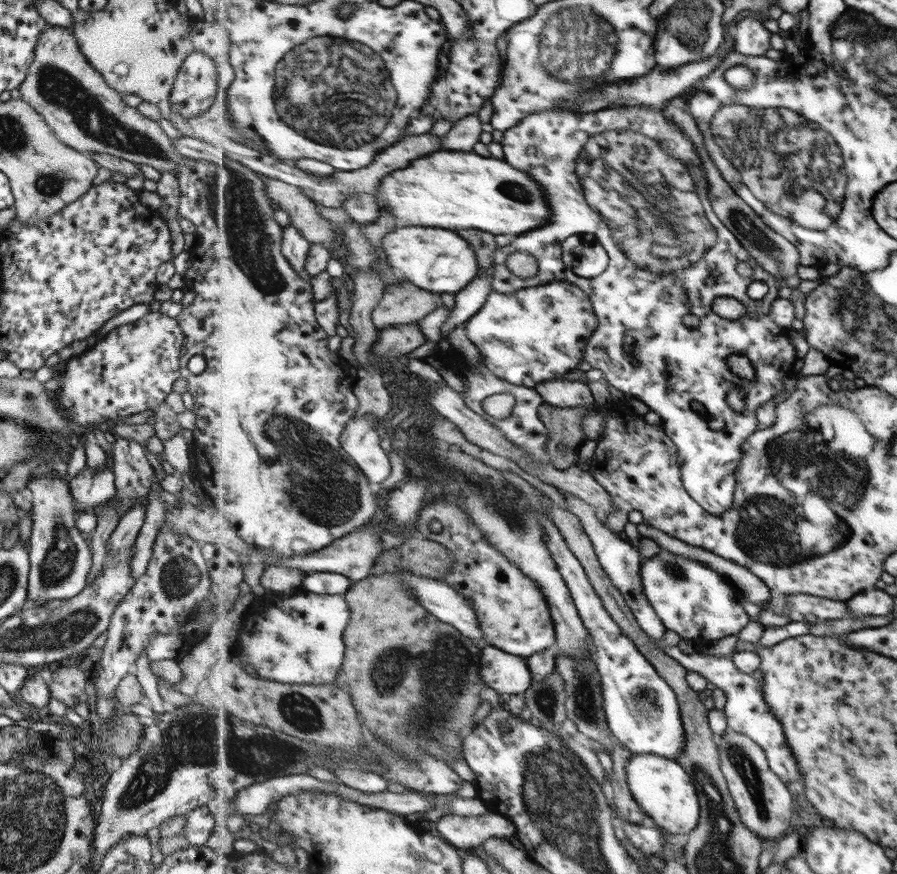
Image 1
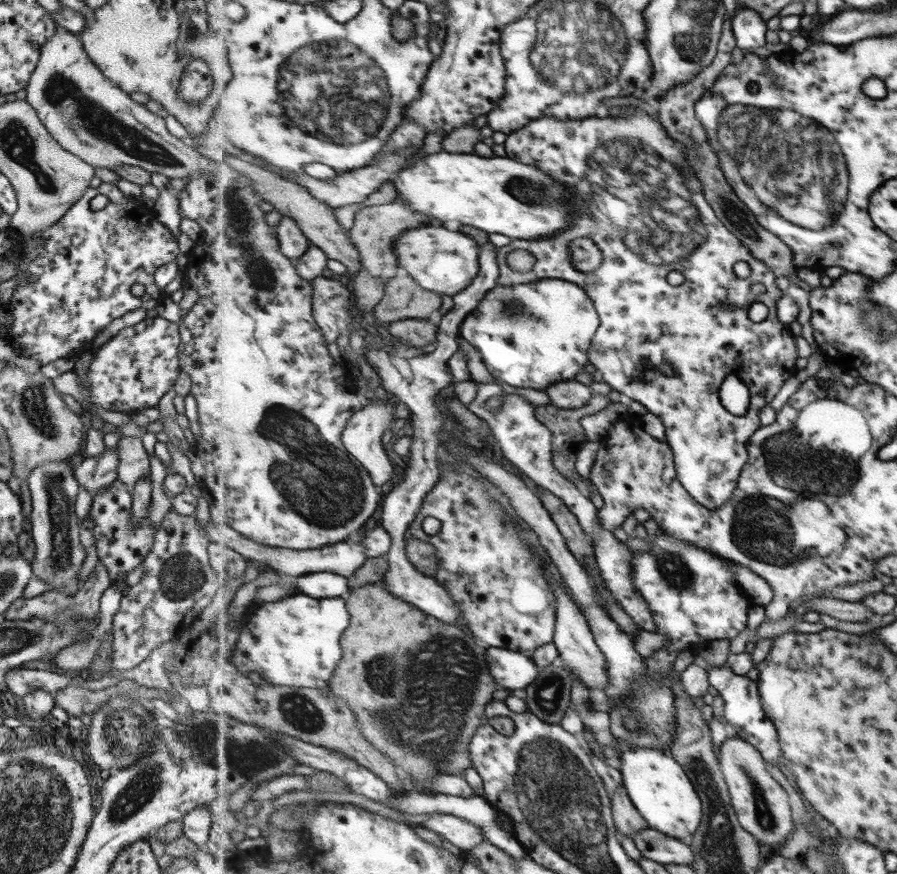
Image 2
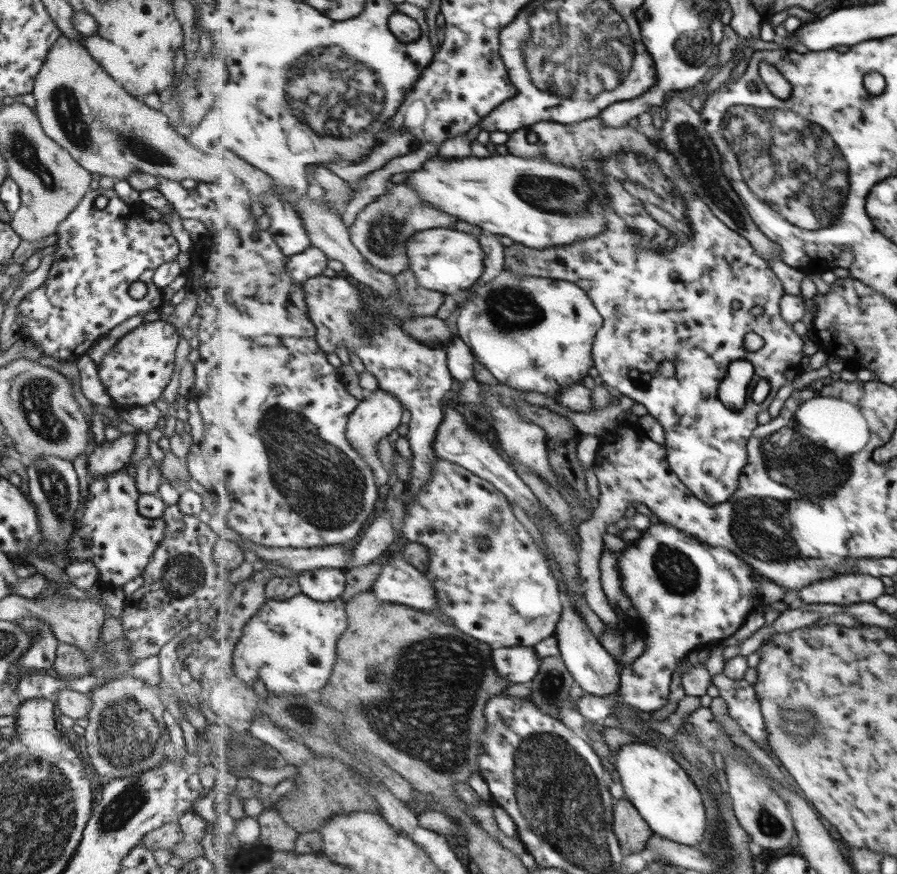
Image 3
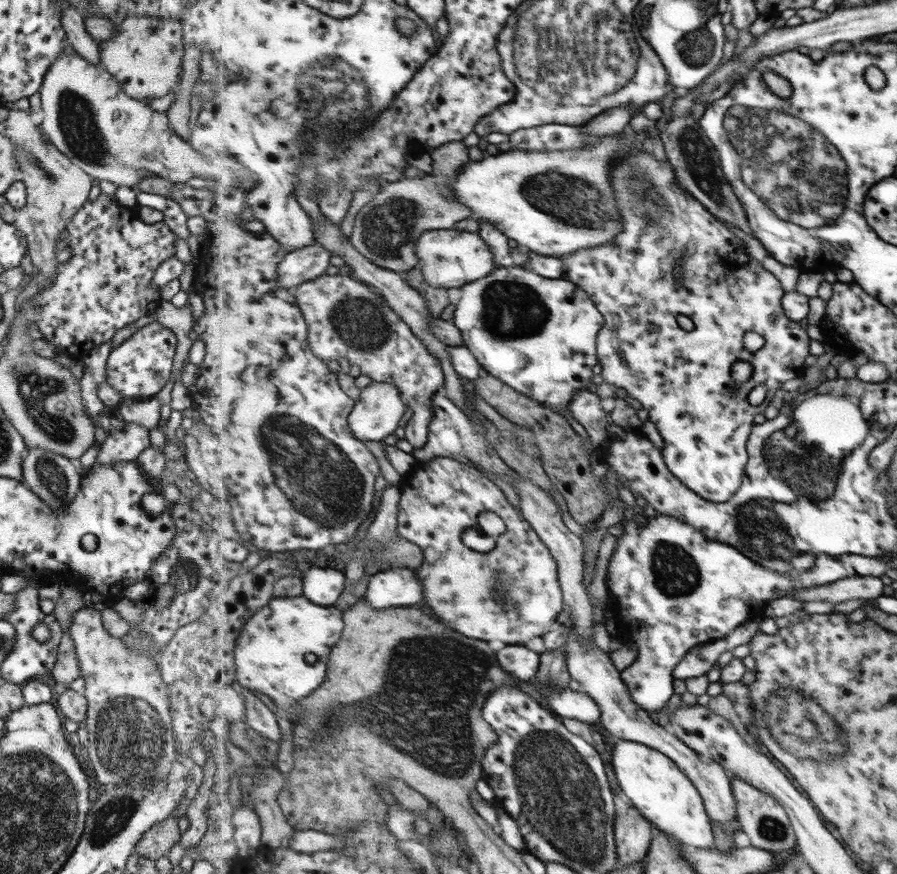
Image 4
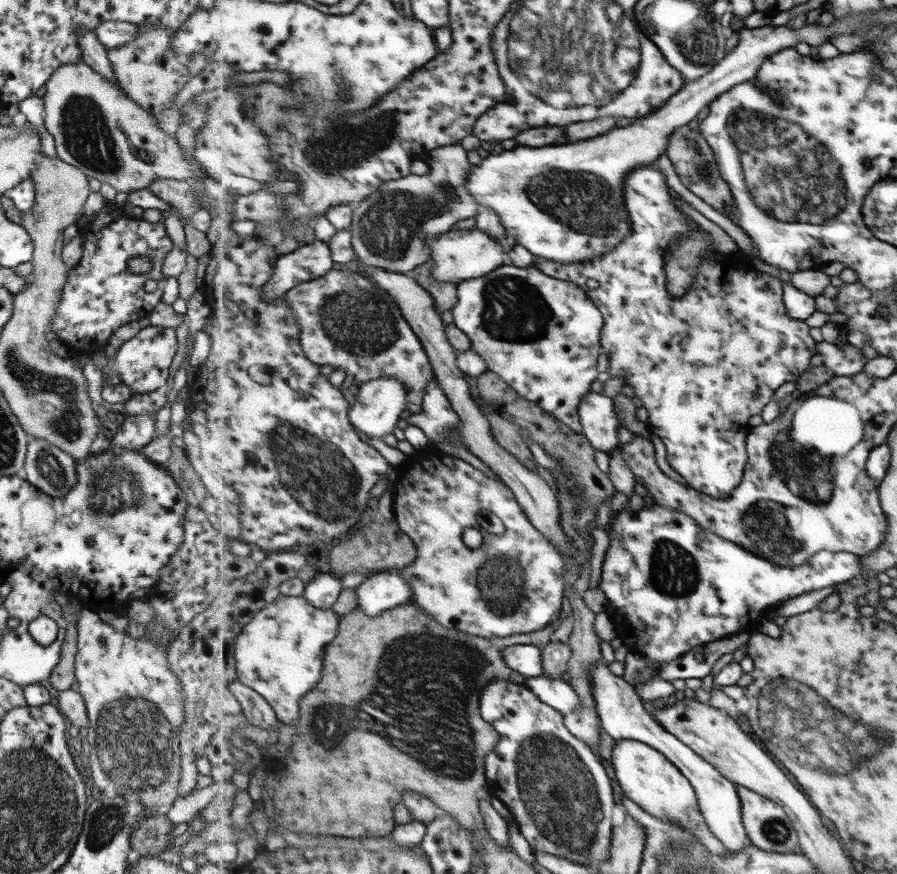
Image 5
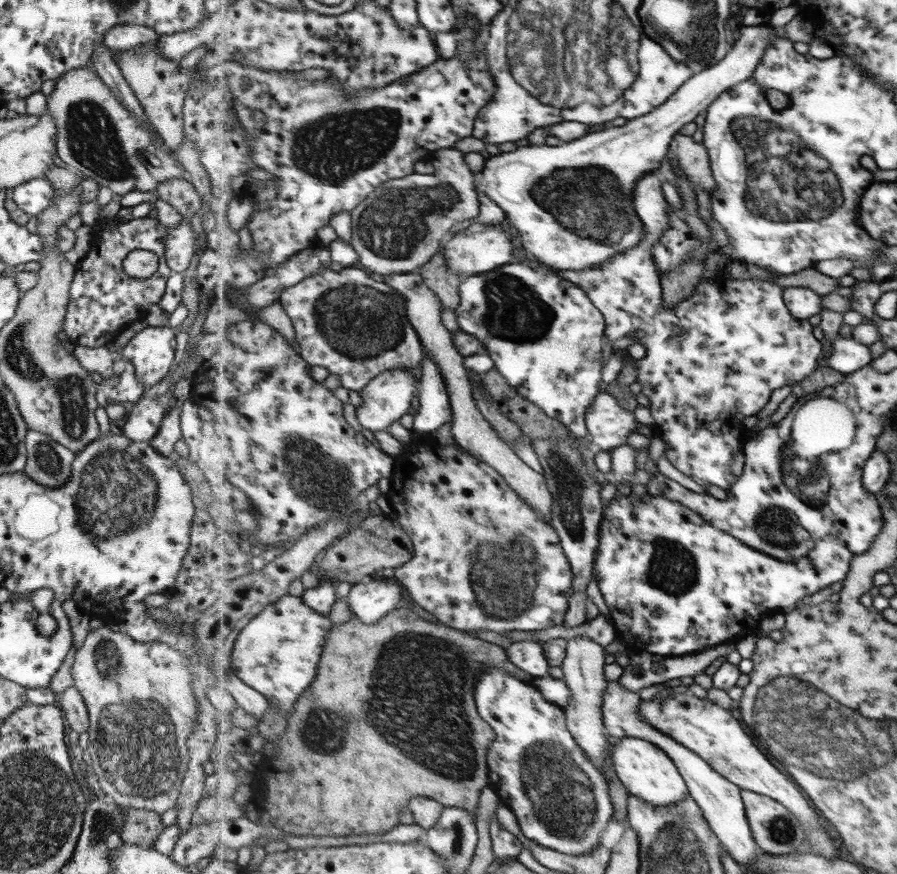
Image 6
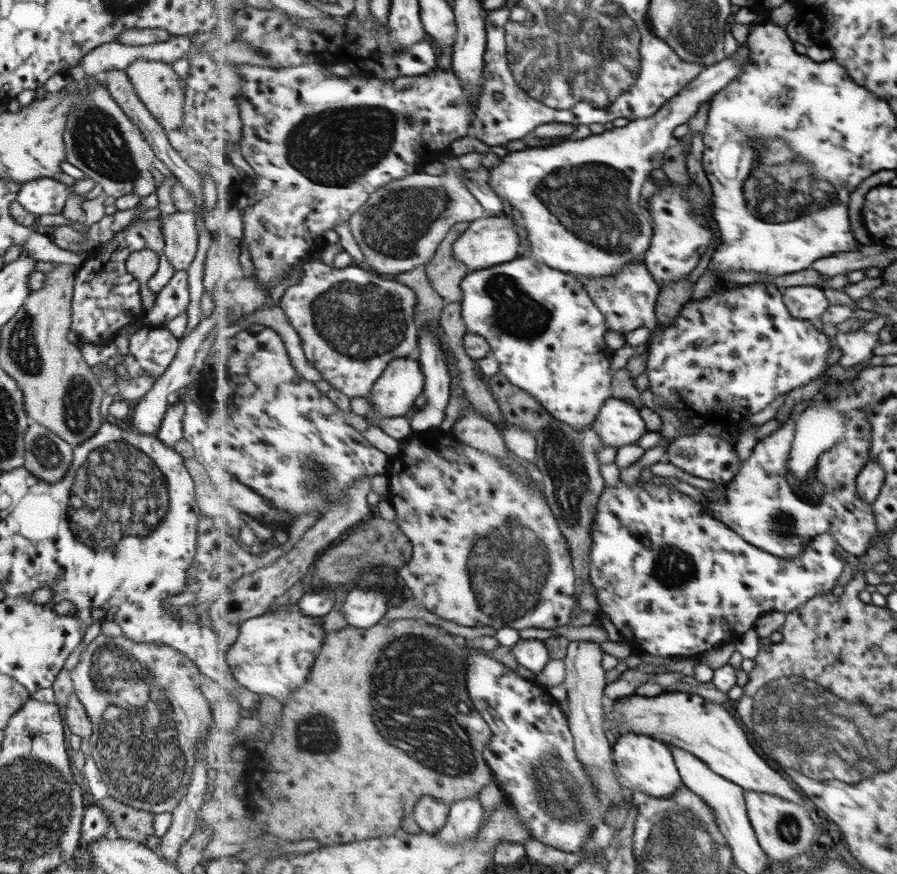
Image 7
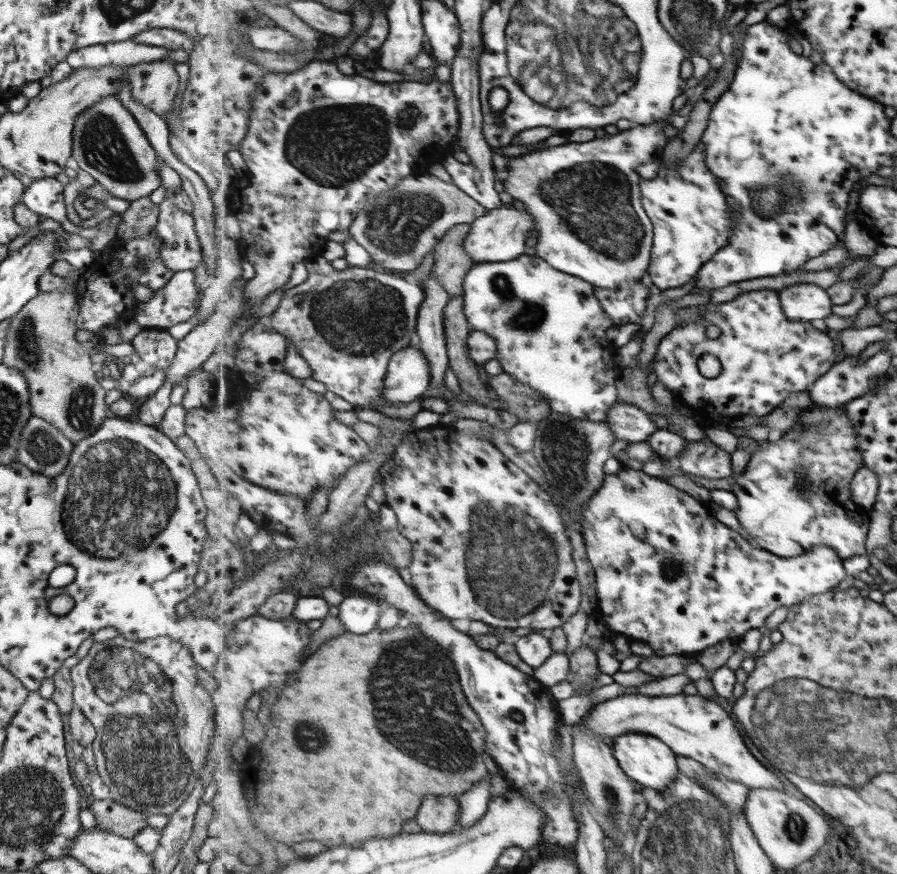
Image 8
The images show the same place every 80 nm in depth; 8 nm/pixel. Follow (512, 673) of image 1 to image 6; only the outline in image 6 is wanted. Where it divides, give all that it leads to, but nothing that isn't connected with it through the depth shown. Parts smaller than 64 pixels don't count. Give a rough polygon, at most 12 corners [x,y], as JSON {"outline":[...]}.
{"outline":[[540,641],[507,646],[513,664],[546,677],[550,664]]}

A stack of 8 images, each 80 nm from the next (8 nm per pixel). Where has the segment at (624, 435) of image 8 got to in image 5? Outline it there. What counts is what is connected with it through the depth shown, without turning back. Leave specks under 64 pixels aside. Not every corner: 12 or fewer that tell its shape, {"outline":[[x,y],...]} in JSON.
{"outline":[[589,393],[578,408],[584,435],[610,453],[621,428],[611,396]]}

